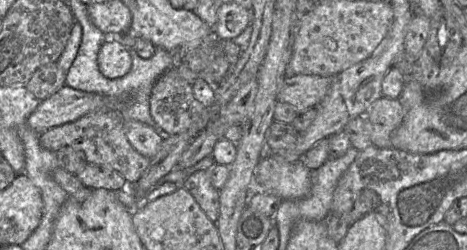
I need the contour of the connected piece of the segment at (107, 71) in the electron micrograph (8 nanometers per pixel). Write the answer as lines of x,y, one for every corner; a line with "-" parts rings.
118,38
107,39
98,53
98,68
108,79
125,76
132,67
130,50
122,45

